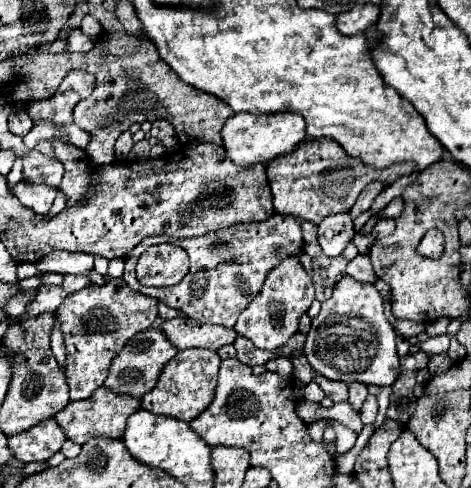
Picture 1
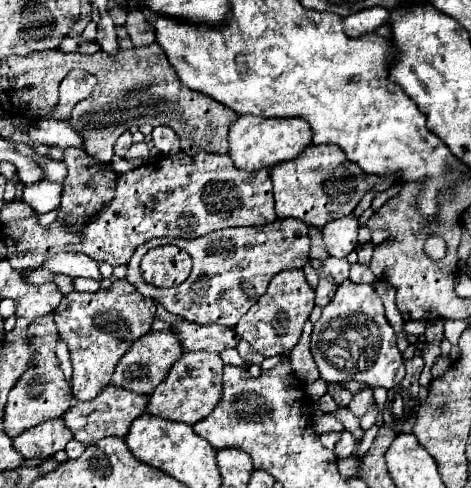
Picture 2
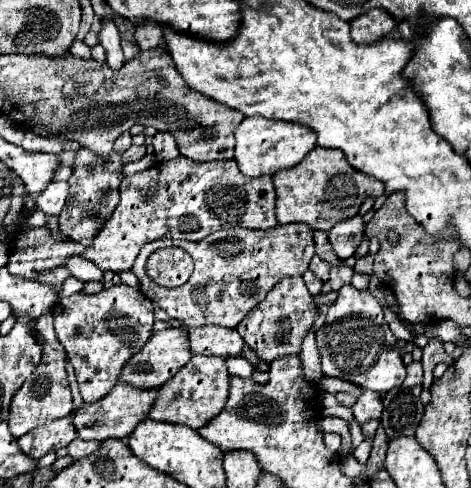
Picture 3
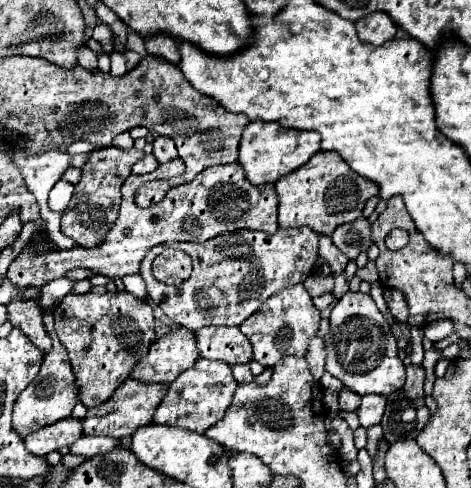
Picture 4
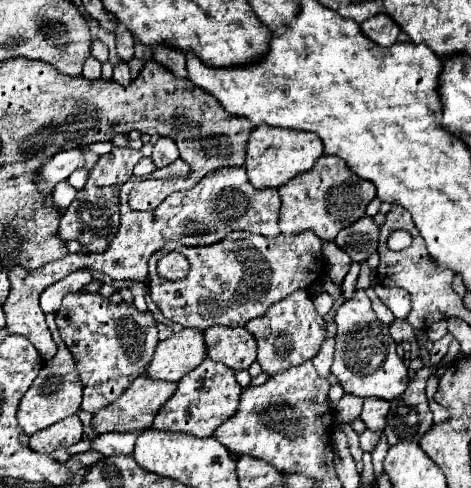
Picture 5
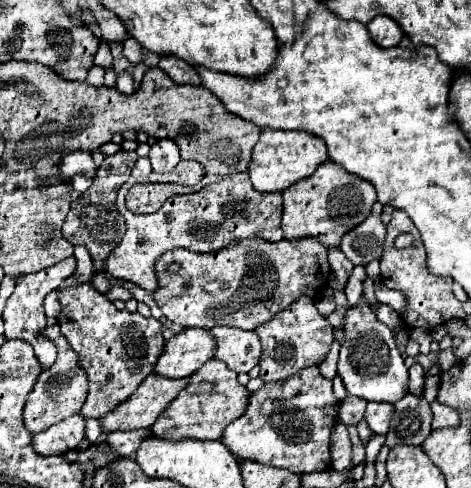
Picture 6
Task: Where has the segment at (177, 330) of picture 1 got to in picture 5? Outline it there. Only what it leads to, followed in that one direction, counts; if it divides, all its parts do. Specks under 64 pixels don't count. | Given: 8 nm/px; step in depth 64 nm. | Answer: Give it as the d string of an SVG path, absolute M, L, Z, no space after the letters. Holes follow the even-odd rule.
M210 326L204 330L204 342L208 358L226 364L232 370L250 368L256 360L256 342L244 328Z

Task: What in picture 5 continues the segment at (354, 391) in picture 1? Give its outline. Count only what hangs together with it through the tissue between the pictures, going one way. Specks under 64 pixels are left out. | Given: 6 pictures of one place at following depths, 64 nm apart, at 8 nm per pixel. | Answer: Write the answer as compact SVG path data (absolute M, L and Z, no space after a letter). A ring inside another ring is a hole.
M368 398L364 400L364 408L360 414L360 420L366 424L368 430L382 430L384 428L384 418L388 414L390 404L386 400L378 400L378 398Z

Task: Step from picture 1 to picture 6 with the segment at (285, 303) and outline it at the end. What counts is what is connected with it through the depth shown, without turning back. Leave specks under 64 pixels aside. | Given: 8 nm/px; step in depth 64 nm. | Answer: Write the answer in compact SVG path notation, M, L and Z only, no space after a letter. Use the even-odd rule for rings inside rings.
M300 296L296 302L292 302L288 308L280 310L278 314L272 316L272 320L258 324L256 334L262 342L262 356L260 356L260 378L264 382L276 382L276 380L286 380L300 368L318 364L334 336L332 336L332 324L318 314L314 302L310 296Z

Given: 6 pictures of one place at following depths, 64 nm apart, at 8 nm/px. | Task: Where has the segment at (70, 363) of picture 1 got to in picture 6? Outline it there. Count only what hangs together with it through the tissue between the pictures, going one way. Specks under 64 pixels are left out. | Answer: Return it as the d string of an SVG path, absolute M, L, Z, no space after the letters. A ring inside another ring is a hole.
M66 284L60 290L60 316L58 316L58 324L60 330L64 334L64 338L68 340L68 344L72 346L72 350L78 354L78 360L82 364L82 370L88 374L88 398L82 406L82 416L90 416L90 418L100 418L104 416L104 412L110 412L112 408L116 408L116 404L120 404L120 400L126 400L136 386L152 372L164 340L162 340L162 324L148 316L140 316L138 312L128 312L128 310L118 310L104 294L100 294L98 290L92 288L92 284Z

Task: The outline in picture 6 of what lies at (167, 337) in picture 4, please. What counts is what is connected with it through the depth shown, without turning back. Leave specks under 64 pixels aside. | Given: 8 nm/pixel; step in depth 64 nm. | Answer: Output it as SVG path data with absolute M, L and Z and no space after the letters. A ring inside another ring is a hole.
M186 328L174 334L162 348L154 374L164 378L186 378L214 356L214 340L202 328Z

